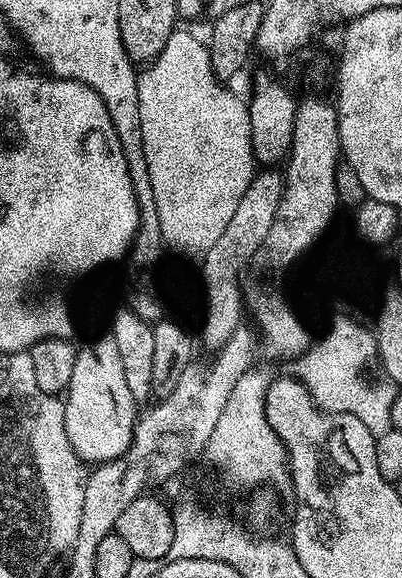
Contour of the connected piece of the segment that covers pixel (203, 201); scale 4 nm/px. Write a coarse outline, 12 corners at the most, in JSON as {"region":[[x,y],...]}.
{"region":[[182,29],[137,78],[163,239],[217,245],[257,174],[248,104]]}

